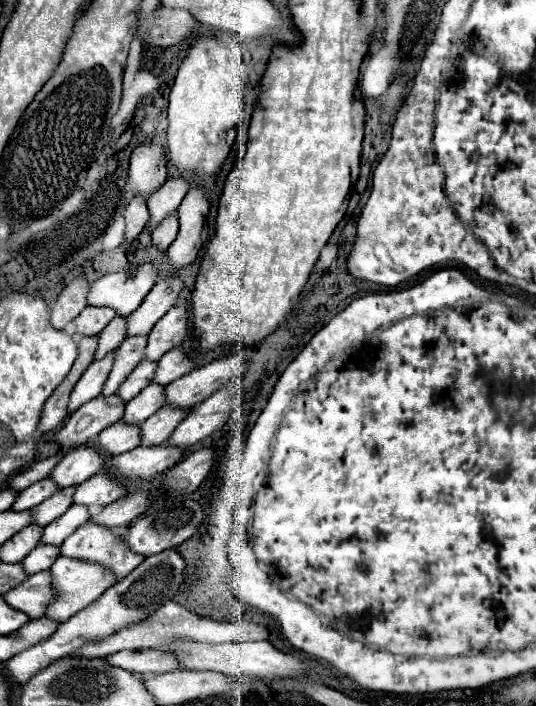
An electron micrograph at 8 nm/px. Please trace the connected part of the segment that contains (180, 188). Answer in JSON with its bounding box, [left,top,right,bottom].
[146,177,190,233]

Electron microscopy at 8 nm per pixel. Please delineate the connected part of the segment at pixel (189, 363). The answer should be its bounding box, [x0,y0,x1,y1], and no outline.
[152,347,194,385]

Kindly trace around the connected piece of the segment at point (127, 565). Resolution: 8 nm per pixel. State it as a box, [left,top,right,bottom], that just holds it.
[60,523,144,581]

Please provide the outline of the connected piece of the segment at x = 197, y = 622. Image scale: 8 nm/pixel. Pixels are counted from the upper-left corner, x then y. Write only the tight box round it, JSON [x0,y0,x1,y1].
[74,601,268,659]

